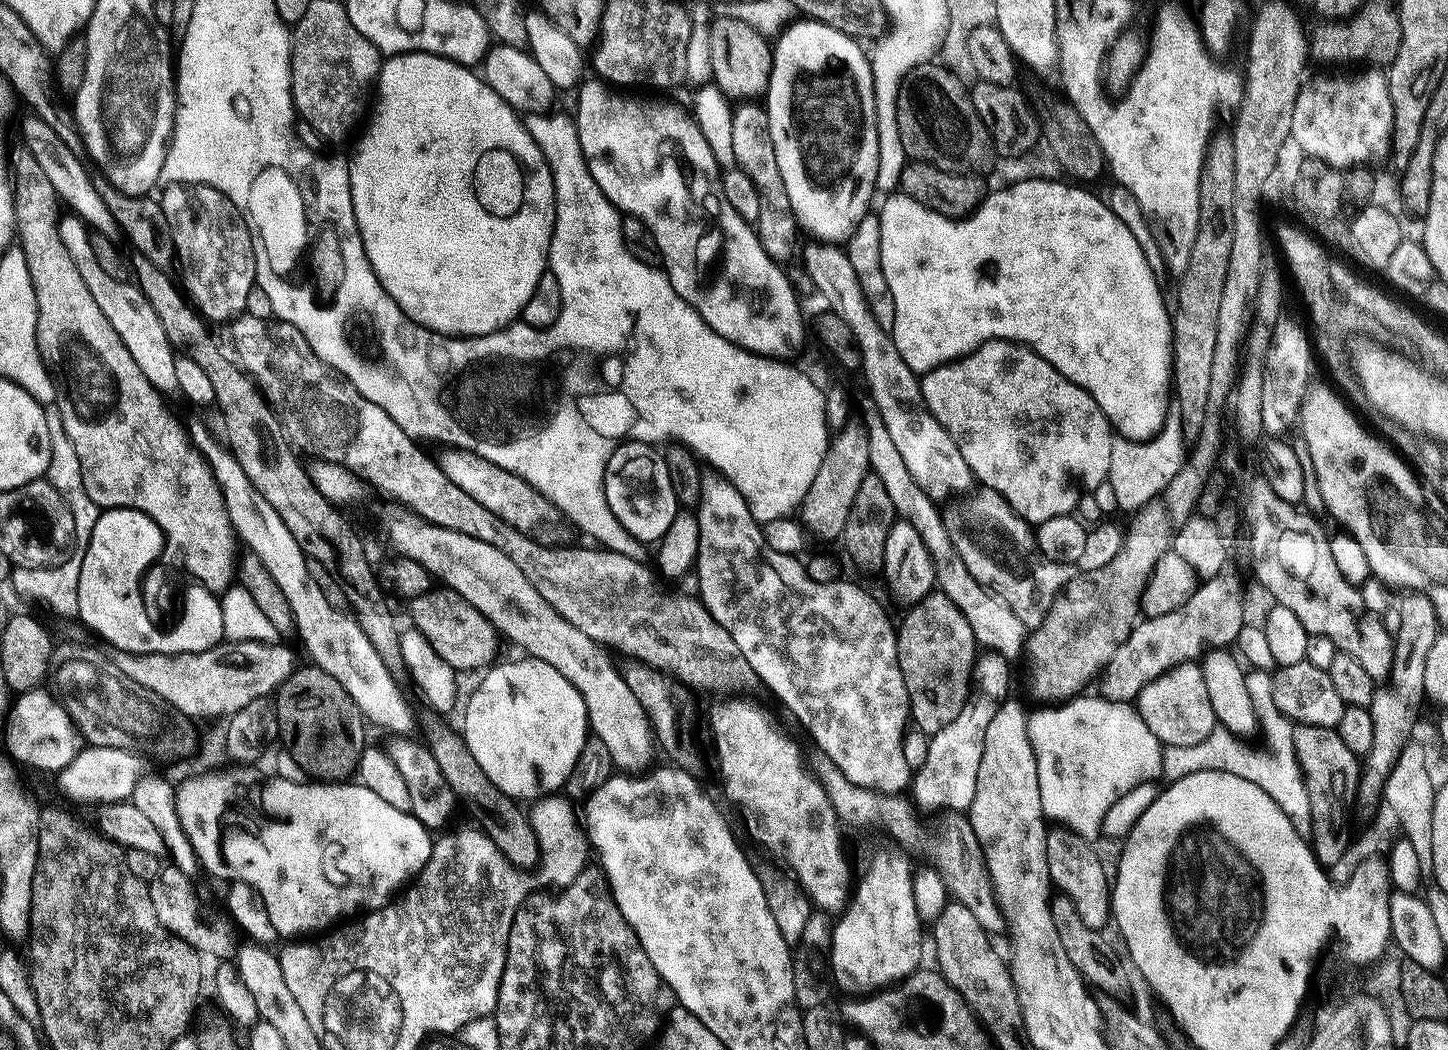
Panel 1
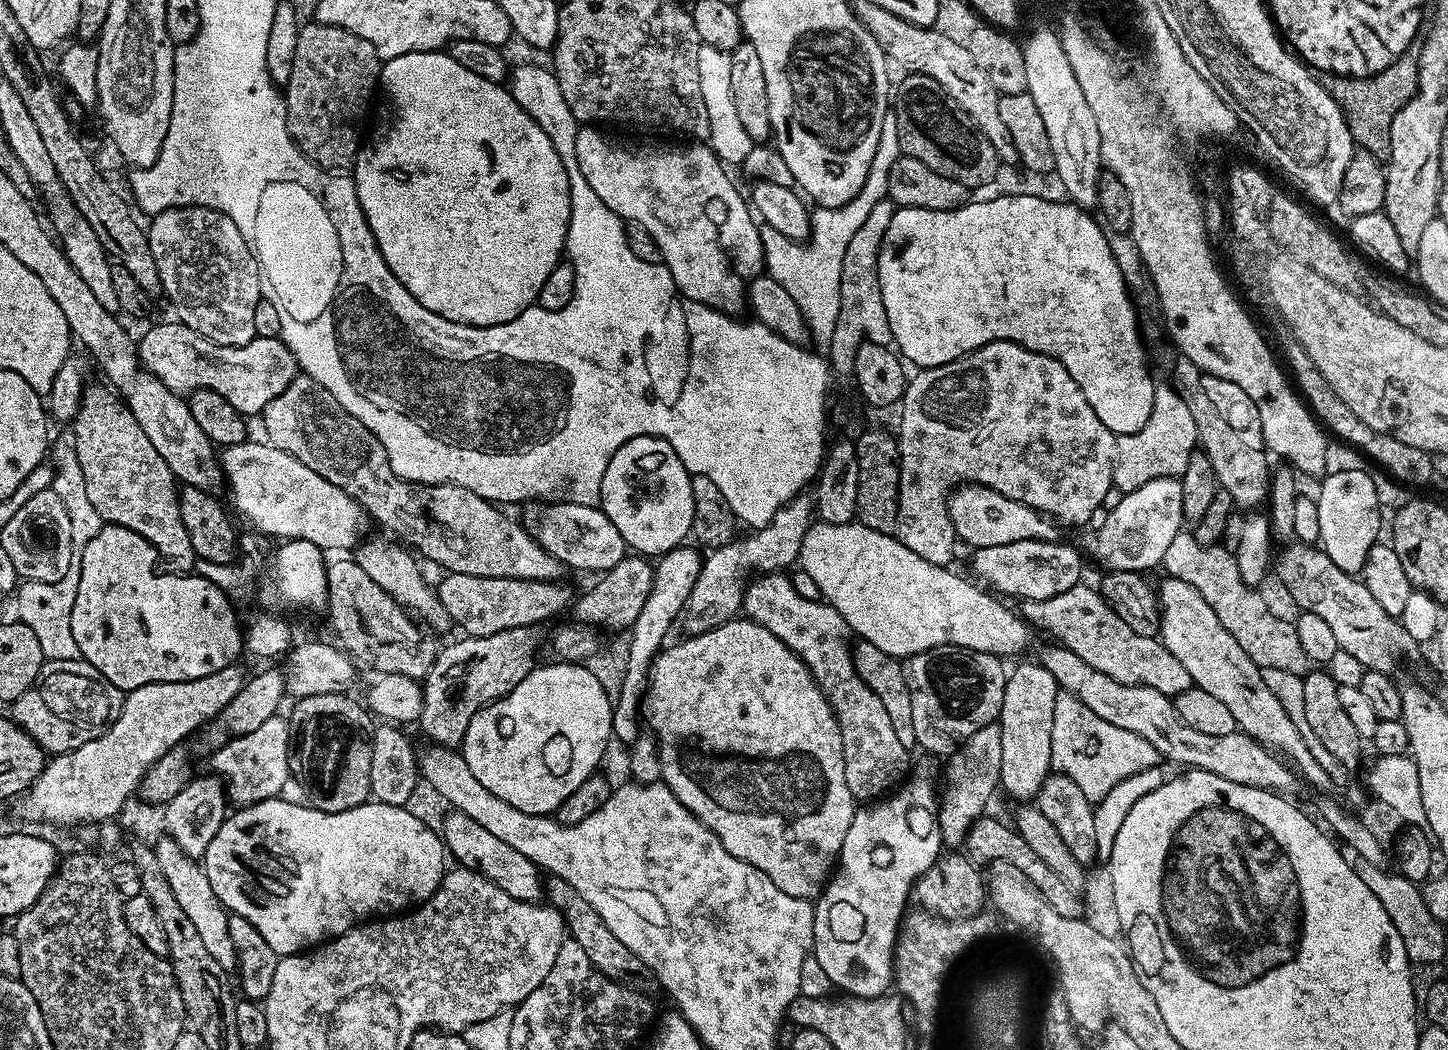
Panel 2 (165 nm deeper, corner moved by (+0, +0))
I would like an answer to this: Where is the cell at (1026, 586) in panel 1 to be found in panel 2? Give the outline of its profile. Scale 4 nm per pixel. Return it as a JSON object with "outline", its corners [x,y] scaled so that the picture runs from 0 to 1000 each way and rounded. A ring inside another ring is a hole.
{"outline":[[[751,554],[742,556],[728,570],[709,572],[706,578],[708,590],[716,599],[718,597],[720,601],[724,602],[729,609],[727,610],[744,623],[750,634],[756,634],[756,638],[761,638],[761,642],[769,646],[769,650],[775,650],[778,653],[791,653],[810,665],[824,654],[822,642],[819,642],[819,634],[808,623],[805,613],[798,606],[780,600],[780,596],[778,596],[776,590],[762,572],[759,563]]]}

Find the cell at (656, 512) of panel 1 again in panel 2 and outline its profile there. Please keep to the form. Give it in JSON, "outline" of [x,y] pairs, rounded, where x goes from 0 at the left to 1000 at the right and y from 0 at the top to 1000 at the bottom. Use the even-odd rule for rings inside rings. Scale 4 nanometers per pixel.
{"outline":[[[441,415],[435,417],[421,436],[419,451],[416,451],[414,483],[419,493],[427,503],[427,508],[432,514],[437,527],[445,531],[455,531],[463,522],[469,522],[476,513],[479,497],[479,470],[478,470],[478,453],[468,436],[468,432],[461,420],[456,415]]]}

